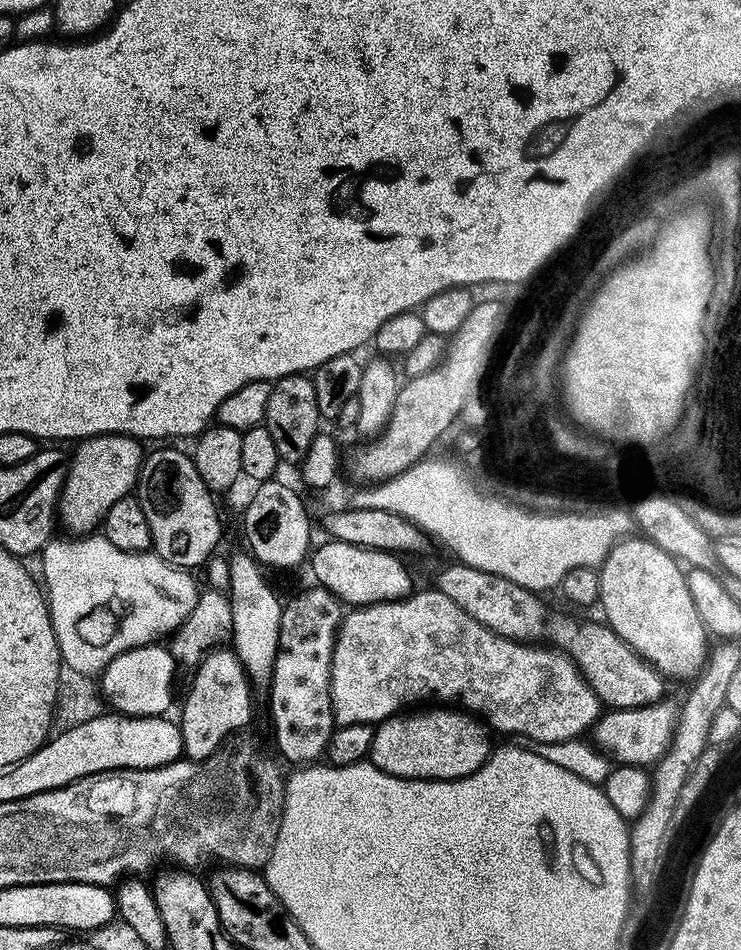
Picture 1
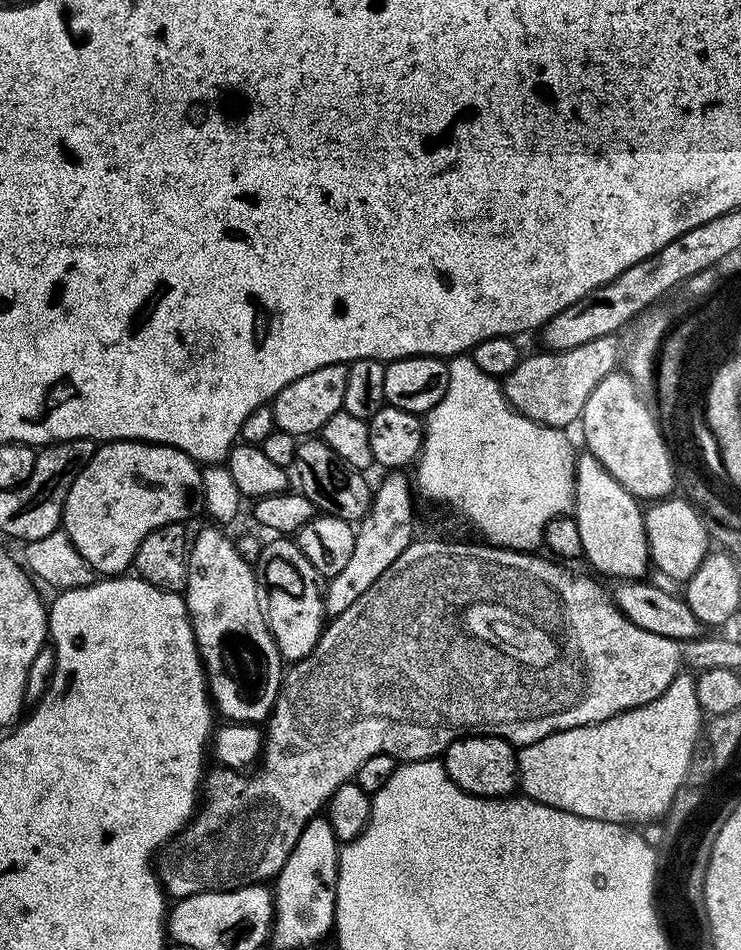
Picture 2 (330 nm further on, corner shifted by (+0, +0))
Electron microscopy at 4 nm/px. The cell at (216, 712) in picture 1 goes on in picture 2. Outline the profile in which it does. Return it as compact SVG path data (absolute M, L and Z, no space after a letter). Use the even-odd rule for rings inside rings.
M220 526L204 528L191 541L188 550L188 581L182 593L188 617L192 623L192 633L204 664L204 675L208 678L208 694L215 711L224 715L223 719L237 724L255 724L267 721L276 705L276 695L280 693L282 661L276 640L268 629L268 617L262 603L262 588L253 565L242 558L236 549L236 541Z

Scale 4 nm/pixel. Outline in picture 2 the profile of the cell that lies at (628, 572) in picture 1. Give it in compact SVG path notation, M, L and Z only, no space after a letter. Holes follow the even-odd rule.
M581 451L576 457L576 502L574 515L578 522L578 531L582 537L583 559L589 560L598 571L599 575L616 576L617 581L639 580L647 577L650 572L650 557L648 554L648 535L644 525L645 509L641 501L630 495L612 475L587 452Z

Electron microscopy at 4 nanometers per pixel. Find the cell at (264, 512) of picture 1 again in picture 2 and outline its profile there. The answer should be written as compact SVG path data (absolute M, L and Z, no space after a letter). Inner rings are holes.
M272 538L269 544L267 541L260 549L260 558L254 565L254 571L262 585L262 603L268 617L268 629L276 640L281 661L295 662L306 658L320 641L320 633L326 627L324 588L320 572L310 566L306 554L302 554L302 550L292 538Z

